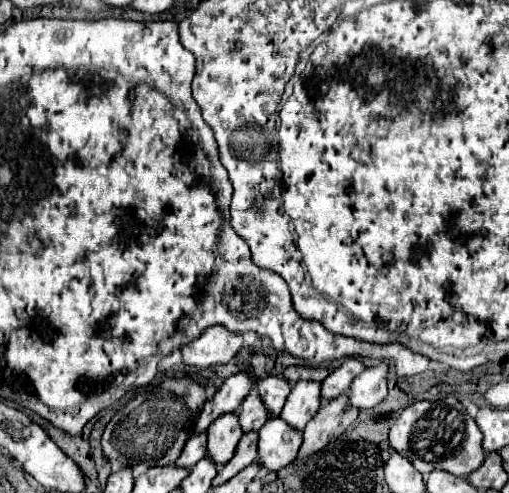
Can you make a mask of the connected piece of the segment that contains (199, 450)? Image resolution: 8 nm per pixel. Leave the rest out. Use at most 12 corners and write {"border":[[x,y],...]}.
{"border":[[193,433],[175,465],[193,467],[205,457],[205,433]]}

